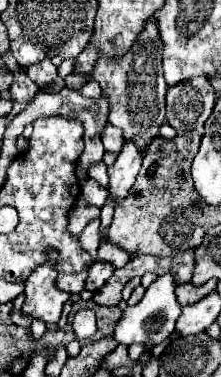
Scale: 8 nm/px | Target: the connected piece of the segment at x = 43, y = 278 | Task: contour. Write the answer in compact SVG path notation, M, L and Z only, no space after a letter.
M55 263L39 265L25 281L25 295L27 301L23 305L23 313L31 317L39 317L45 323L55 323L61 315L63 305L69 301L71 293L57 289Z

